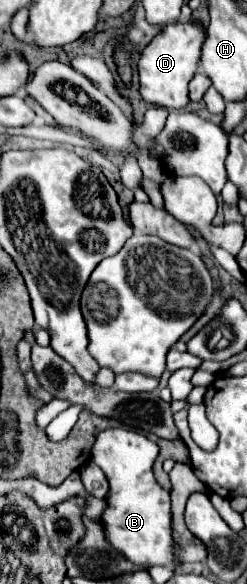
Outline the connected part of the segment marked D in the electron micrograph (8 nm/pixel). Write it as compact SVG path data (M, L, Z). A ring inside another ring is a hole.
M173 22L167 24L143 50L137 64L139 72L139 94L147 104L181 110L187 106L187 84L197 70L197 62L201 58L201 44L203 44L203 30L199 24L181 24Z

